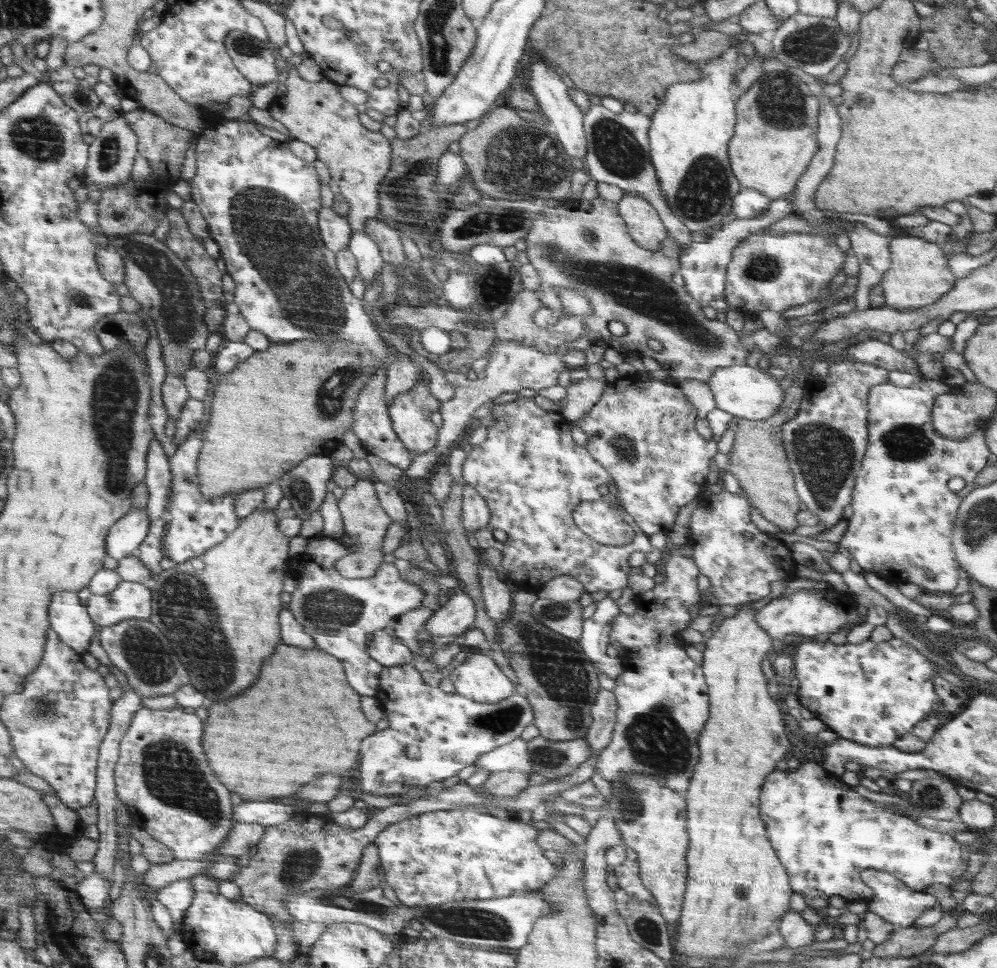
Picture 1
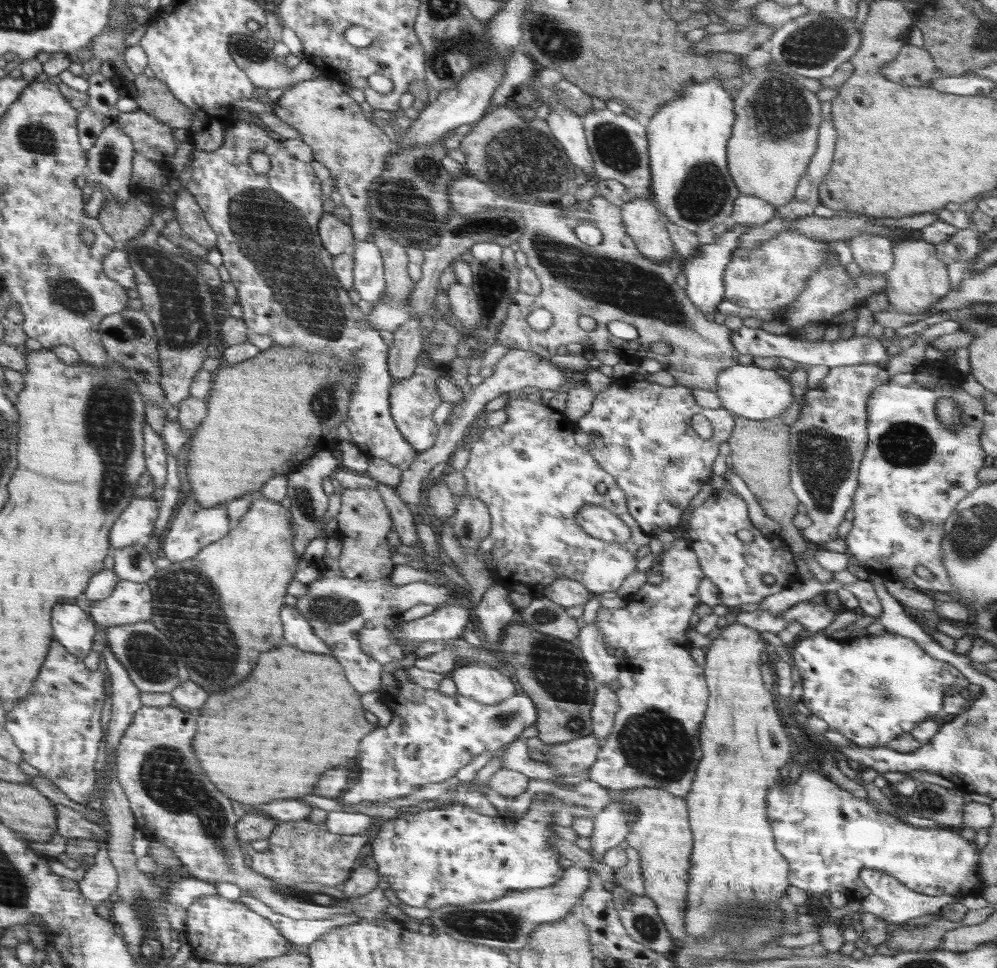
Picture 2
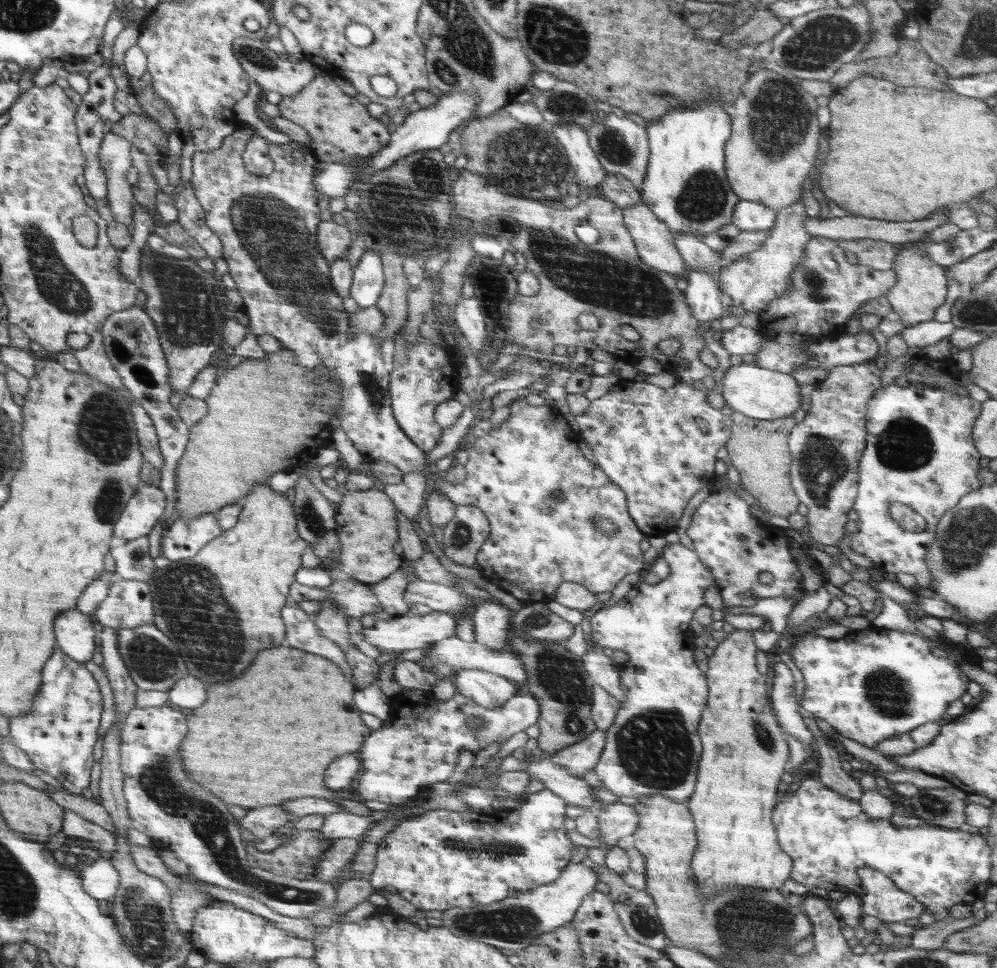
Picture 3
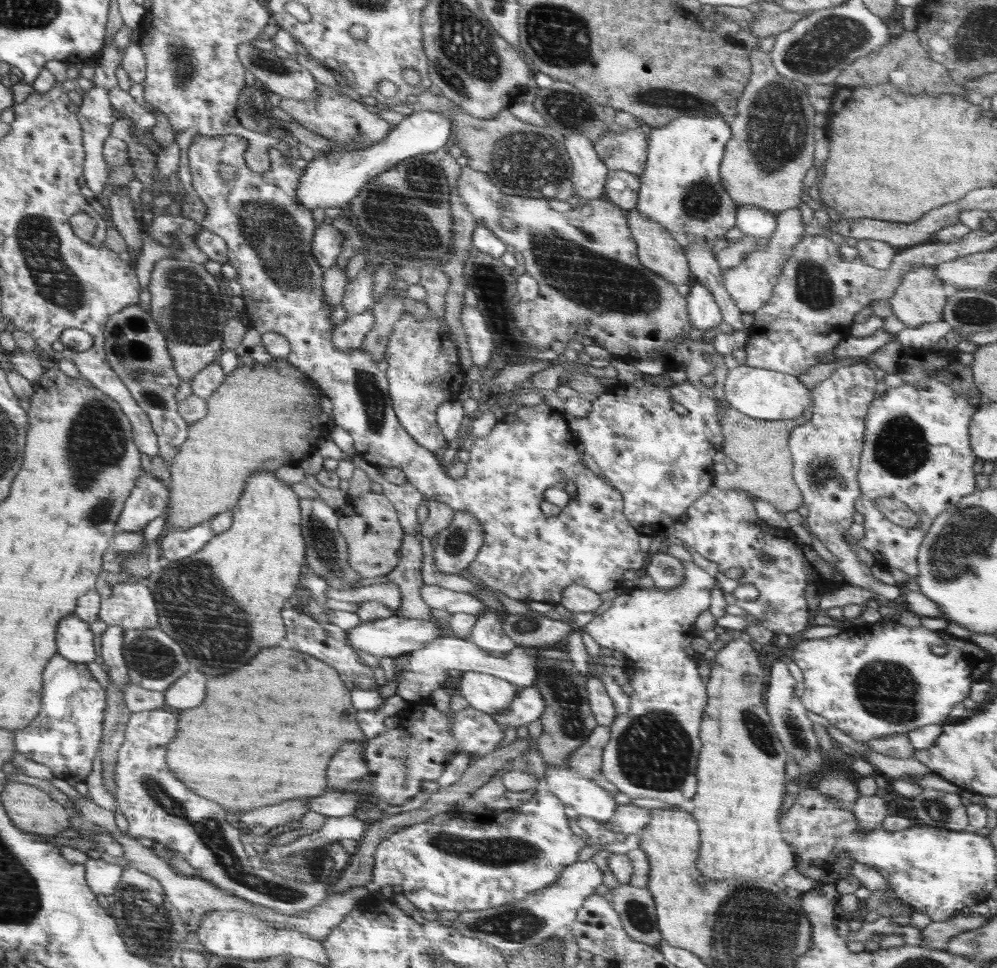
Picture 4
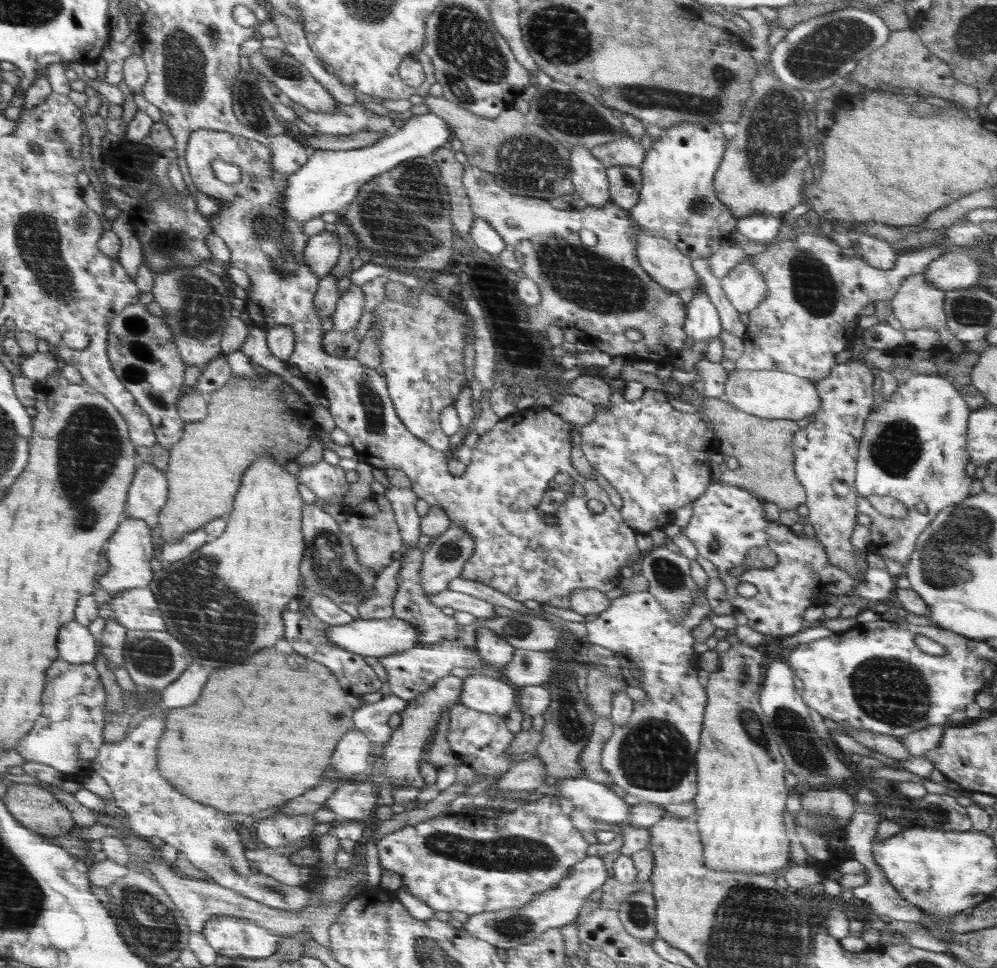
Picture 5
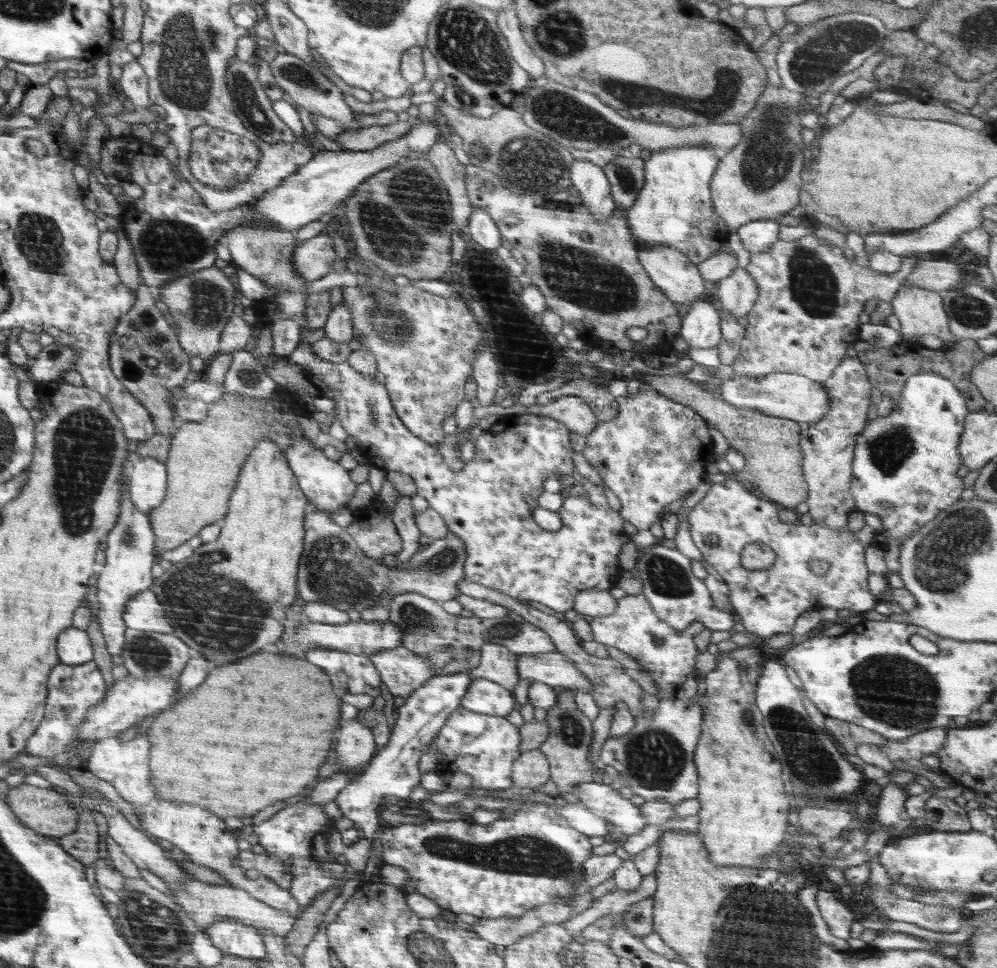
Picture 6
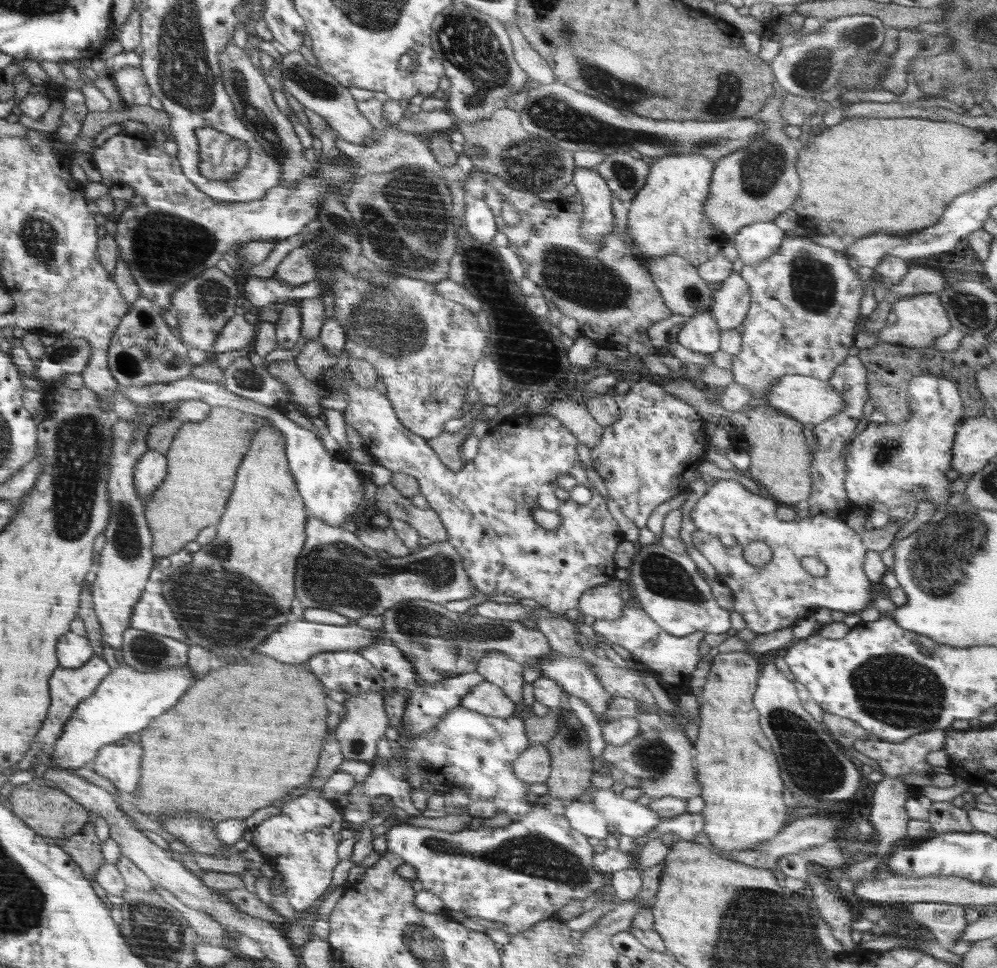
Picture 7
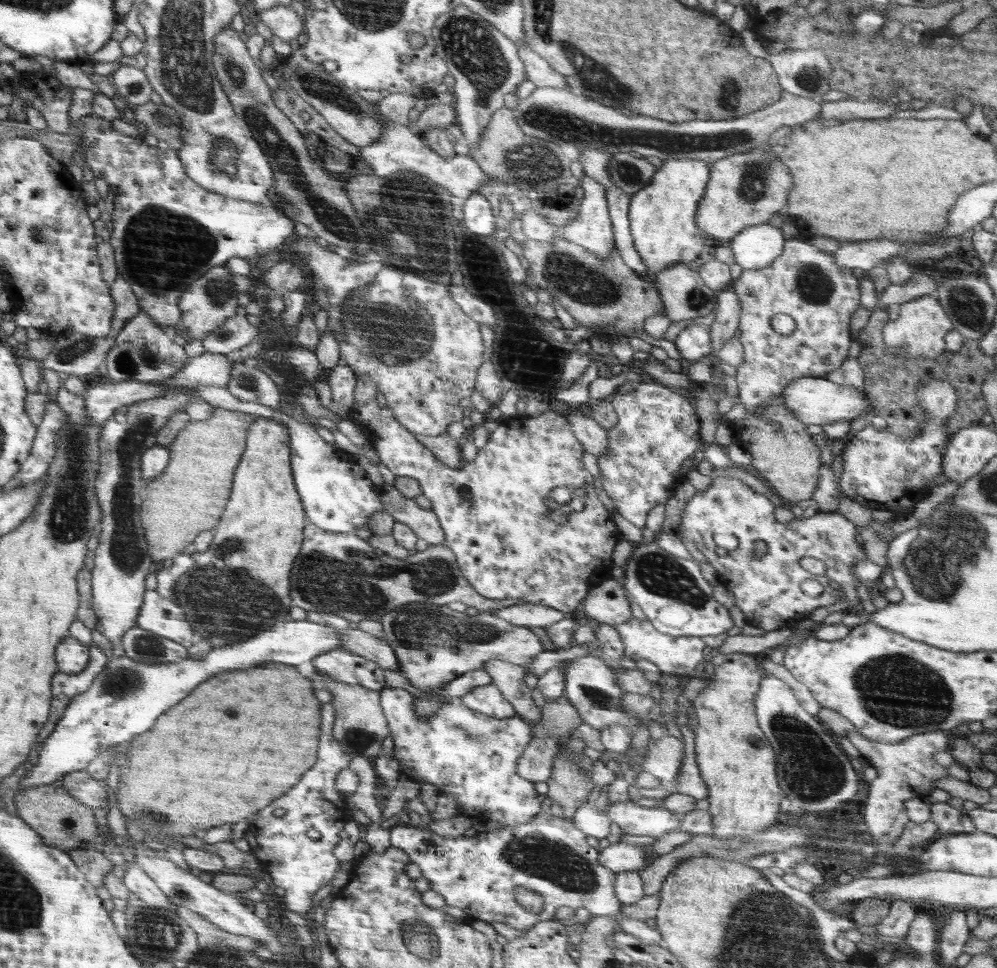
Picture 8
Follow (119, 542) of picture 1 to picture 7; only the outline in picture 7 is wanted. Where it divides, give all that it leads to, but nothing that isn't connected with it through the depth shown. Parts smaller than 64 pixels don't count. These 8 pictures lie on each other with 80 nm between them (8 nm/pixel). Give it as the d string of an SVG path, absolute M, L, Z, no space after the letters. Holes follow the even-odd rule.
M148 450L134 470L137 480L137 496L146 504L148 498L154 497L158 487L168 476L168 458L156 450Z

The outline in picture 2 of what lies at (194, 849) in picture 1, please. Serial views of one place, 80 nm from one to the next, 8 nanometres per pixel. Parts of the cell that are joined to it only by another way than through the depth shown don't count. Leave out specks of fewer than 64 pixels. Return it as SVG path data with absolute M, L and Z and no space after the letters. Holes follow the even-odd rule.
M143 706L134 713L126 733L117 746L115 777L128 799L136 829L143 832L150 840L158 841L171 848L190 876L215 884L218 882L236 884L245 894L260 900L284 916L298 920L318 920L330 918L335 914L355 912L359 914L362 921L378 922L378 924L383 920L390 922L391 919L395 919L381 915L390 906L390 901L384 895L384 885L377 886L372 892L361 897L347 897L342 890L342 885L326 886L316 882L305 882L289 886L282 884L280 880L272 880L256 872L252 867L248 868L244 858L240 858L240 848L236 844L238 818L232 810L232 802L206 778L204 770L200 768L198 758L190 746L194 734L196 734L196 718L179 706Z

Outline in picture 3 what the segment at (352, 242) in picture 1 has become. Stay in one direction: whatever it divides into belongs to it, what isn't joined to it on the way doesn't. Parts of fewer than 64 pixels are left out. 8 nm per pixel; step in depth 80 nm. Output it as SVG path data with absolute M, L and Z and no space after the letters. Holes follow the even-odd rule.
M365 250L353 268L353 281L349 296L360 308L374 306L385 283L381 256L374 250Z

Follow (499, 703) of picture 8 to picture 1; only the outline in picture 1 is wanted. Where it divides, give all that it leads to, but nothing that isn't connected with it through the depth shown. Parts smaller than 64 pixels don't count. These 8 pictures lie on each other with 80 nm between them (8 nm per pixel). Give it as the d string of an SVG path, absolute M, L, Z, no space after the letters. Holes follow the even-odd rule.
M470 653L447 676L452 680L456 693L472 700L494 704L509 699L514 694L514 684L502 674L492 658Z

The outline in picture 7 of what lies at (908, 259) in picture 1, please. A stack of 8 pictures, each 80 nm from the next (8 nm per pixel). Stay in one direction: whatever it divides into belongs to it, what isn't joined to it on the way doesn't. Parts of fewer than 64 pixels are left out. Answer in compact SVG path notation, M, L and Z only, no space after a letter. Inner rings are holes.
M922 293L905 296L894 301L894 314L898 320L881 330L879 340L891 345L904 345L910 349L933 348L936 338L944 336L951 329L951 322L942 306L939 293Z

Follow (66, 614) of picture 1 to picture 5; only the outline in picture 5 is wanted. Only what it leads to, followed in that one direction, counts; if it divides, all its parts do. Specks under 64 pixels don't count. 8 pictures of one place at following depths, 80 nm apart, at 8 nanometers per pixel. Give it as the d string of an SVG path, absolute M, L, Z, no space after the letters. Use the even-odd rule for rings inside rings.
M71 620L62 628L62 636L58 636L59 658L72 664L82 664L94 661L96 642L88 632L86 625L78 620Z

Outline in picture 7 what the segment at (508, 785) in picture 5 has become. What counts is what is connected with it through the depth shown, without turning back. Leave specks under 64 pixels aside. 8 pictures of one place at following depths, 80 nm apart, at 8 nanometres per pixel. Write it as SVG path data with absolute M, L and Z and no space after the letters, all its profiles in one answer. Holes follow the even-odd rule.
M546 744L529 746L513 764L518 780L526 784L542 784L551 773L551 758Z

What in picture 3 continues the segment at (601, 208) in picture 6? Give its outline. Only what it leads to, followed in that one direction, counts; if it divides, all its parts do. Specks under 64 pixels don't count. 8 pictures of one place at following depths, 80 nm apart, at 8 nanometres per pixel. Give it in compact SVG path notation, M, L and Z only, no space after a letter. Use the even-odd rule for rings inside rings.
M574 123L554 125L551 131L564 147L564 152L575 170L574 184L577 184L578 190L587 190L589 196L598 194L597 186L607 172L589 145L587 132L579 124Z

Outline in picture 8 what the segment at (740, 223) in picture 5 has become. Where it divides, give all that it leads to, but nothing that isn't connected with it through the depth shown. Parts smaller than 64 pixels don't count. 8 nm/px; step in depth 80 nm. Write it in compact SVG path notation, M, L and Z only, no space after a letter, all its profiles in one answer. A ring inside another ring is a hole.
M770 223L749 226L741 230L730 241L735 263L743 270L767 267L783 252L785 236L778 227Z

